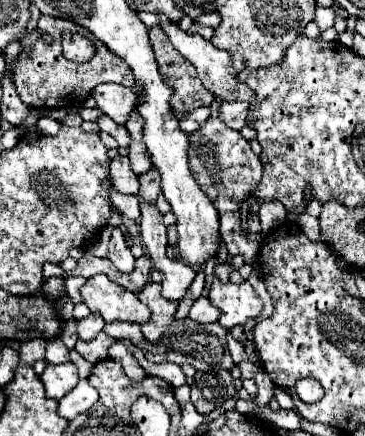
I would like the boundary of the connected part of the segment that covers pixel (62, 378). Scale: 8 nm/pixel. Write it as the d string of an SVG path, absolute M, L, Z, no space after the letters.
M65 362L65 364L49 364L45 368L45 372L41 374L41 380L45 384L45 390L47 390L47 398L63 398L69 390L73 390L79 382L77 378L77 368L71 364L71 362Z

